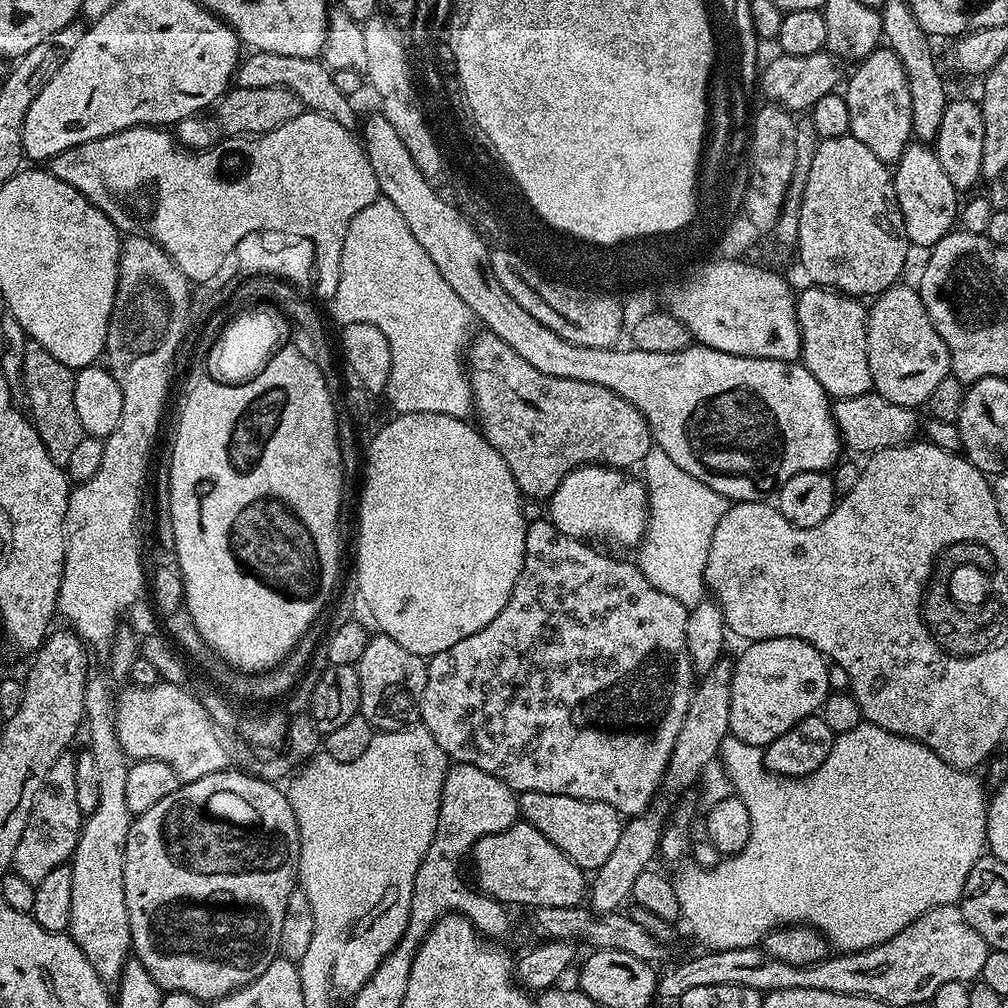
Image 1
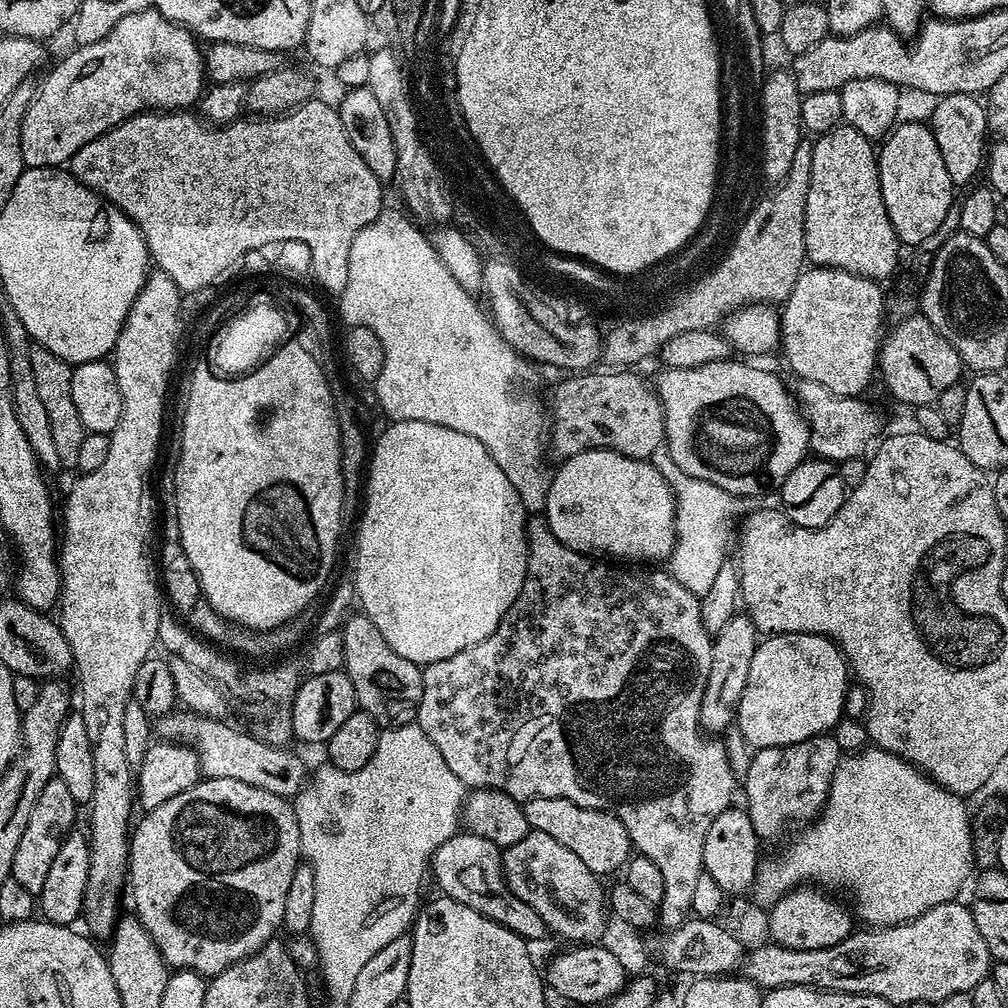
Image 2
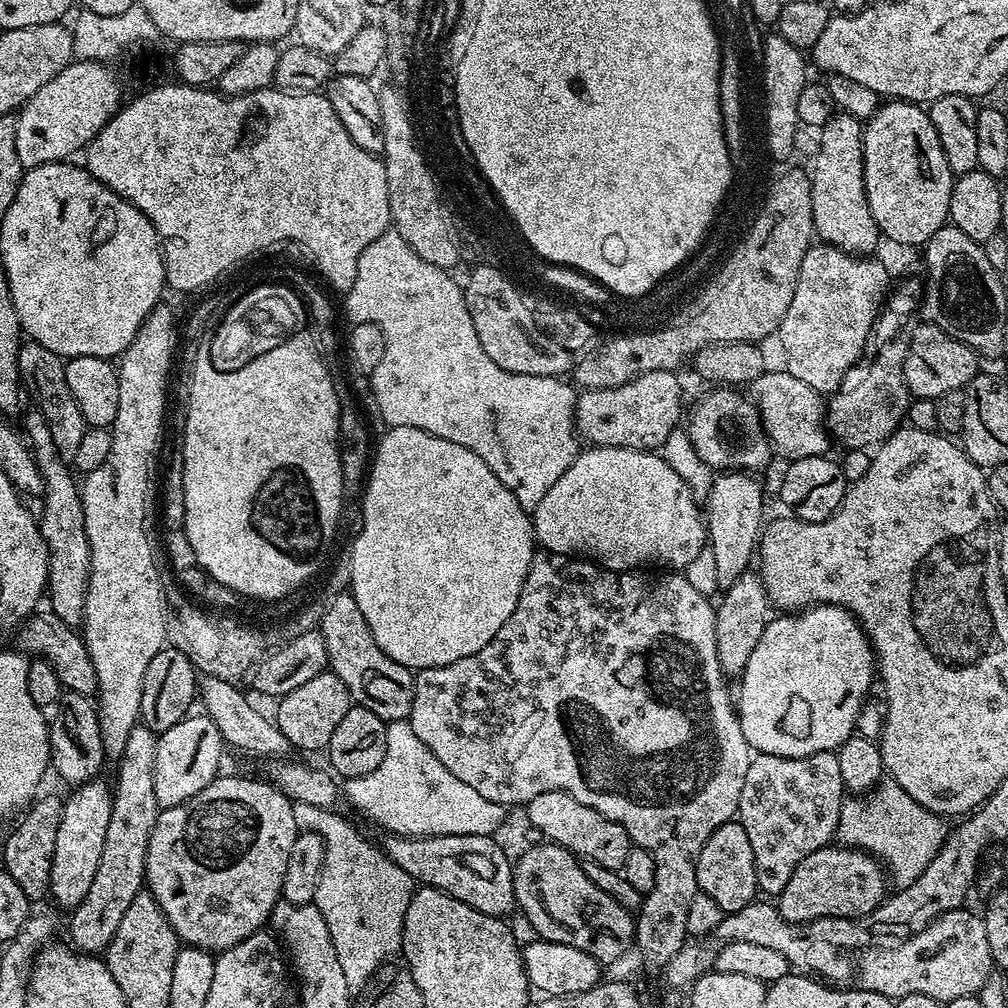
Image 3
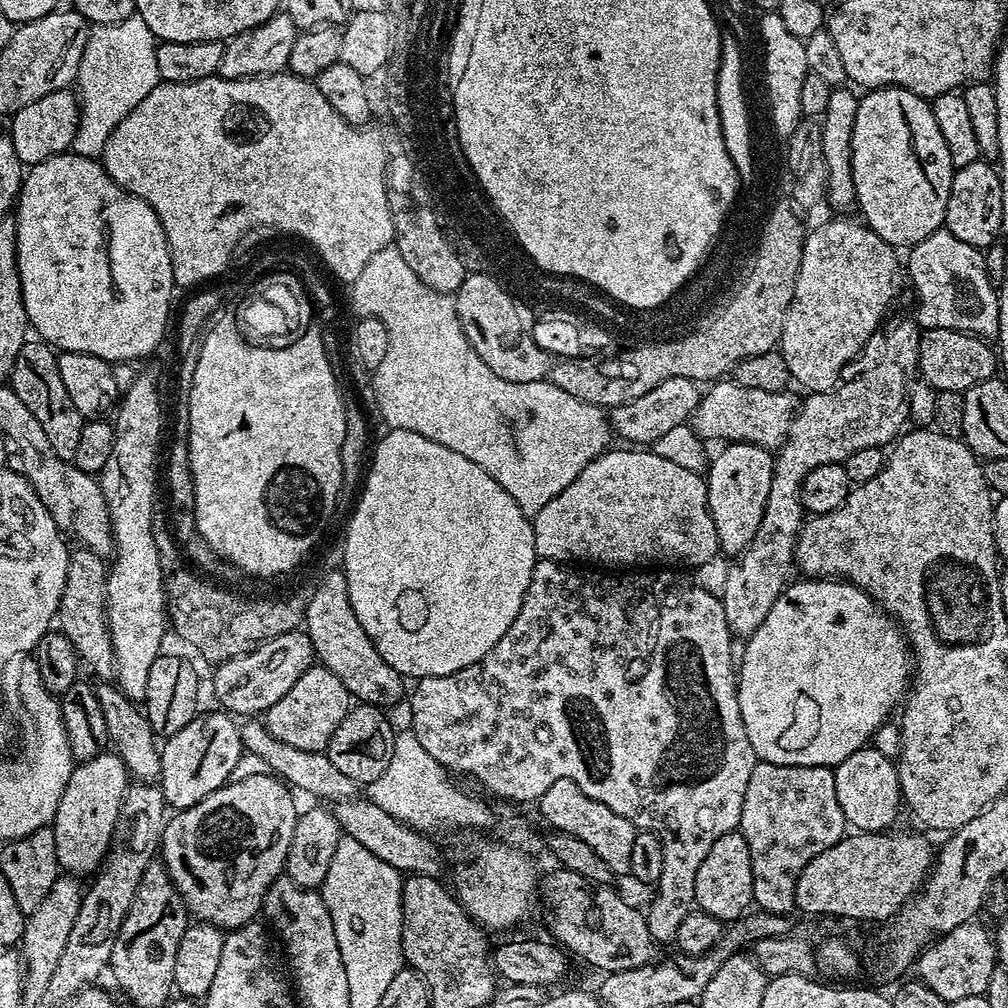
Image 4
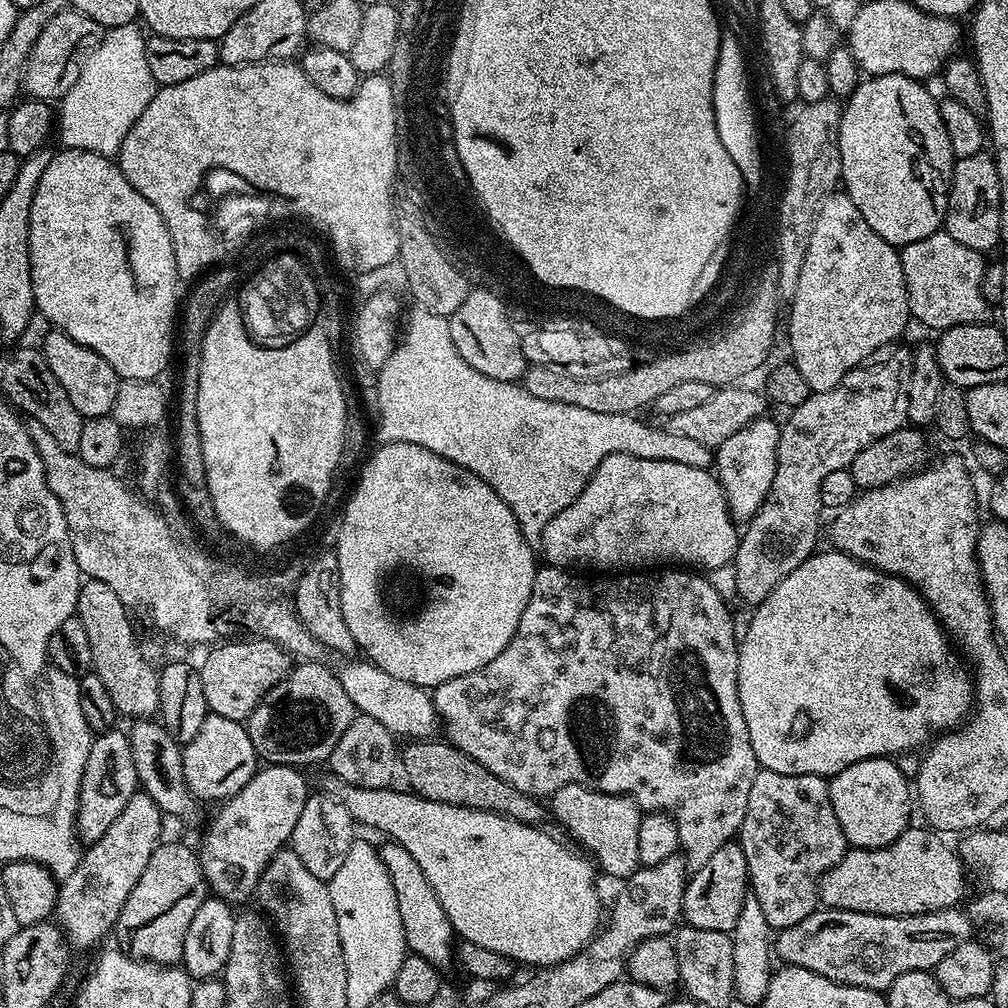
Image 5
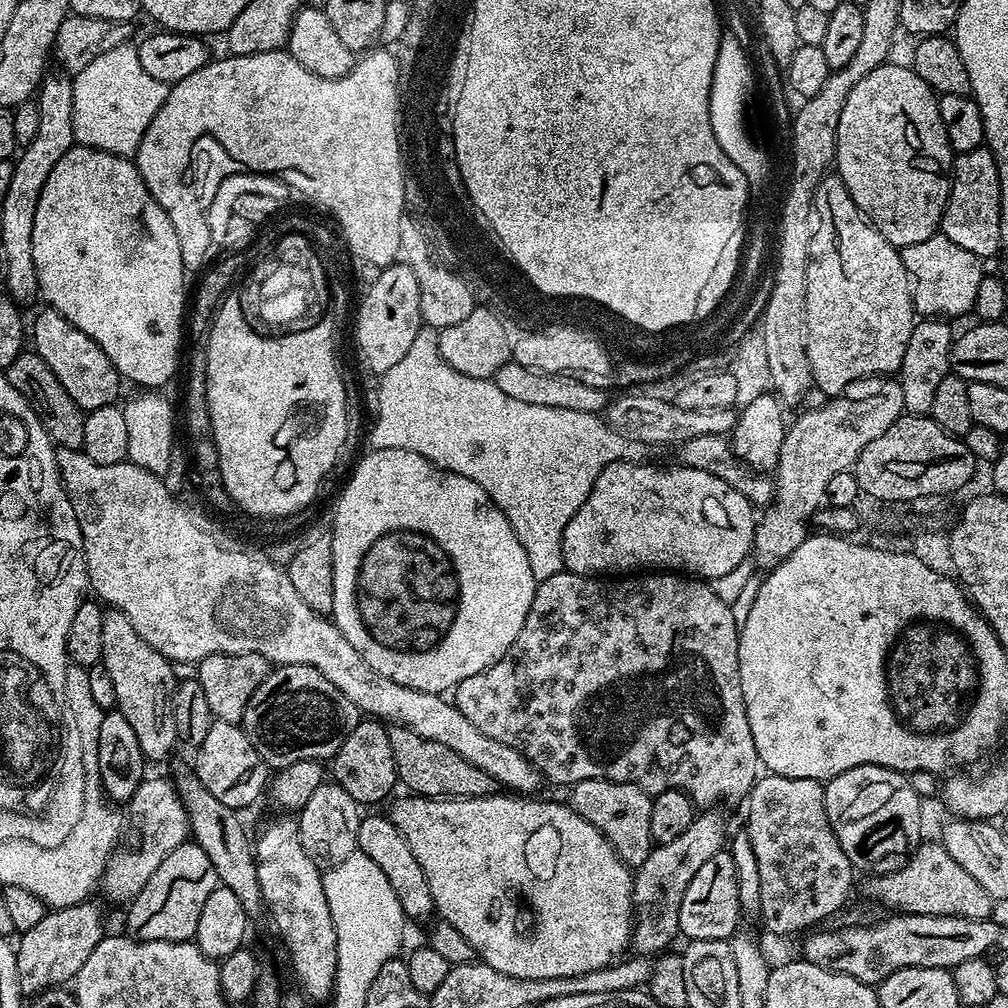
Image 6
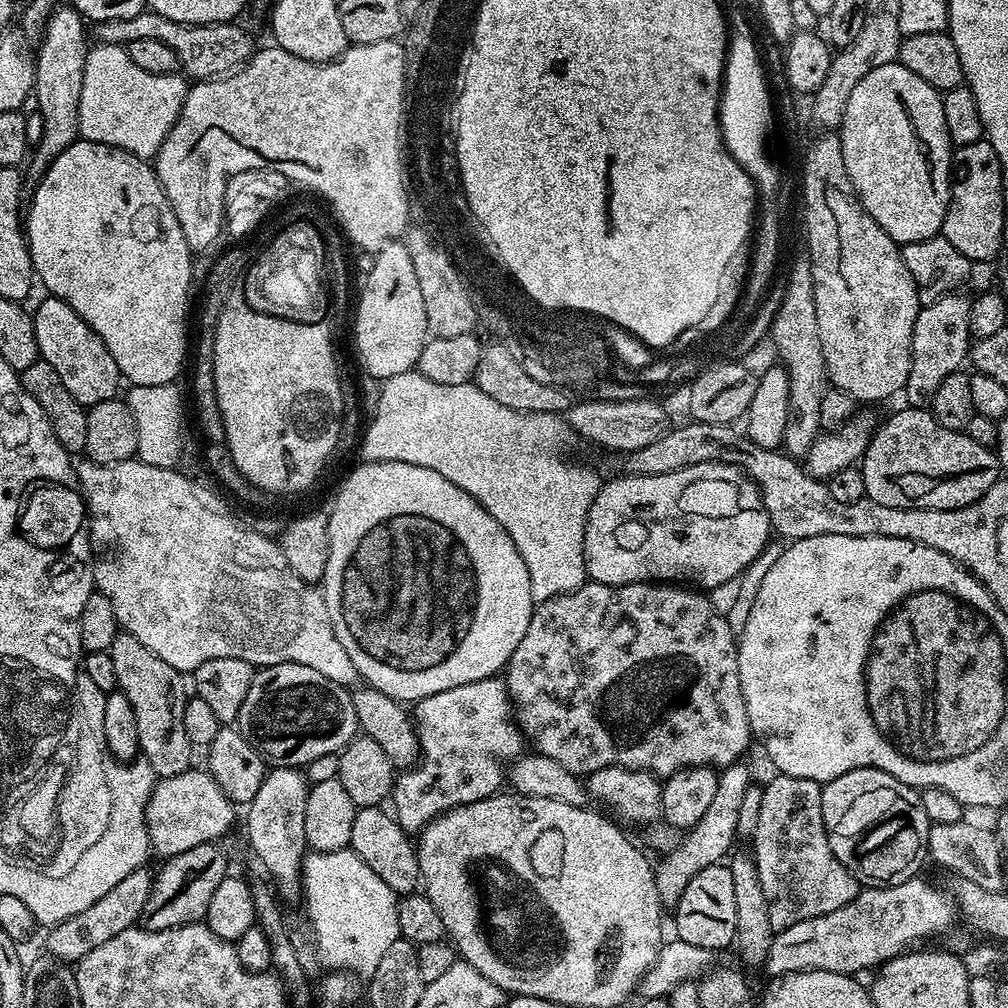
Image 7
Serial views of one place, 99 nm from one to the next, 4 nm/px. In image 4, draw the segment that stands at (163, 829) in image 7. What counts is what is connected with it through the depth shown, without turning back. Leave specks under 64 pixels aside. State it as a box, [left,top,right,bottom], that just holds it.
[22,875,82,1005]

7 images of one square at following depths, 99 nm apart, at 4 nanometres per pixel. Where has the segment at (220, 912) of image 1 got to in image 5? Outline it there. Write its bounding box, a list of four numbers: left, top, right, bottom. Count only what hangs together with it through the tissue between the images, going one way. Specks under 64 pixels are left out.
[198,764,310,902]

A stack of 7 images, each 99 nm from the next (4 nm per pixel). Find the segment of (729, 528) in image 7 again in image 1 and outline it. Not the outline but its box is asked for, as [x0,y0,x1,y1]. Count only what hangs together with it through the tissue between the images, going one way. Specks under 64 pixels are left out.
[546,464,648,549]

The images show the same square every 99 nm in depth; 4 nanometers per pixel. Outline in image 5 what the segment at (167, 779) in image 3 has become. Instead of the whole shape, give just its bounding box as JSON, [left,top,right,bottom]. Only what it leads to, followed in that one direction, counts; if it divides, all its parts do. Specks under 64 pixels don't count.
[182,715,258,802]

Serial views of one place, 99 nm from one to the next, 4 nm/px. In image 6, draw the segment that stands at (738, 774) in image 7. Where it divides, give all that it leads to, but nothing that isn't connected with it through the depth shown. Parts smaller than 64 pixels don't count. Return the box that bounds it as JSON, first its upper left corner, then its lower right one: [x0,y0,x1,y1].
[630,810,726,957]

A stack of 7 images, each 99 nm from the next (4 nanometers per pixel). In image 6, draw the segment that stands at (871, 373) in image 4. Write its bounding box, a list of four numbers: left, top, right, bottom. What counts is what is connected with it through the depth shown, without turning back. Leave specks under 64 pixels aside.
[752,378,905,570]

